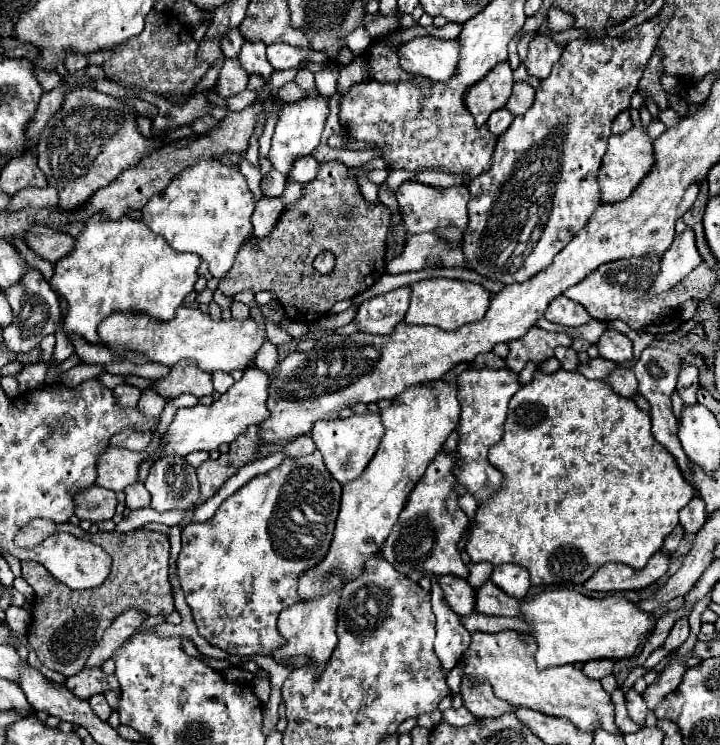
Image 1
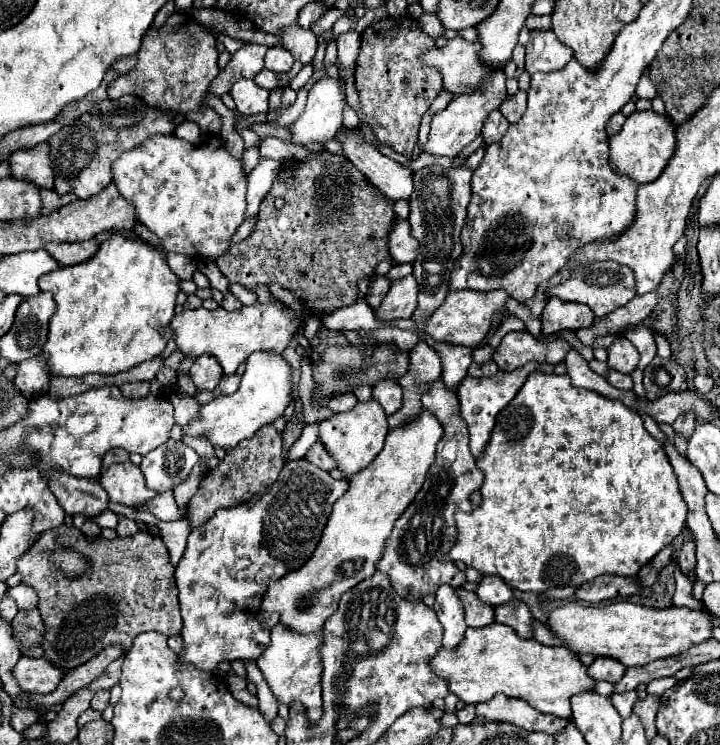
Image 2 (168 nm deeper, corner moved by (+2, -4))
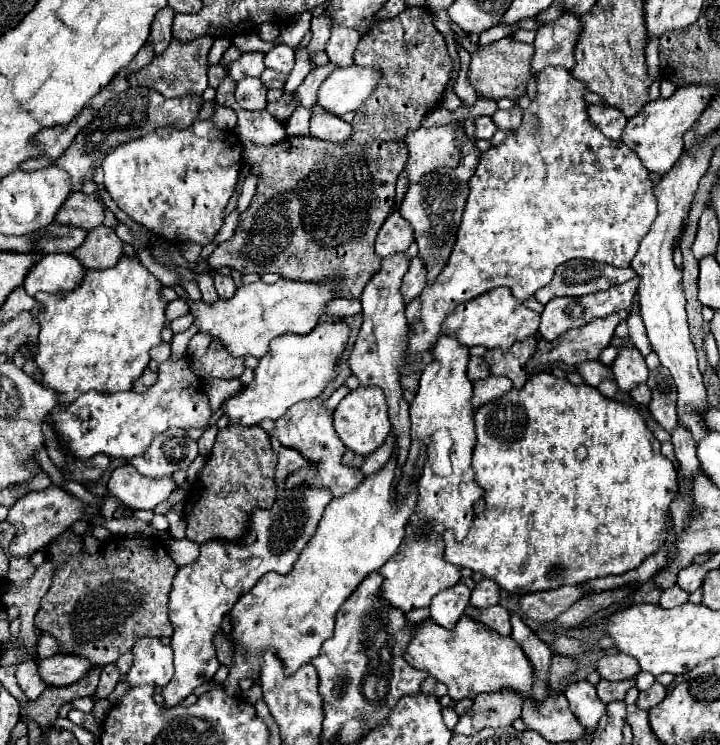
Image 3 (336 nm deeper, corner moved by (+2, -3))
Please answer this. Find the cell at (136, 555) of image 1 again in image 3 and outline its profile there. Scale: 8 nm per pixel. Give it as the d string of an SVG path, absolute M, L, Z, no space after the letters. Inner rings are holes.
M67 530L47 546L45 554L47 560L55 564L55 574L49 592L41 600L41 608L35 614L35 628L55 636L61 654L81 656L97 666L105 666L129 652L143 636L173 636L173 624L169 620L169 592L173 574L179 566L171 560L163 540L127 536L125 544L125 538L113 538L111 546L103 546L95 554L87 554L83 552L83 538L73 530Z

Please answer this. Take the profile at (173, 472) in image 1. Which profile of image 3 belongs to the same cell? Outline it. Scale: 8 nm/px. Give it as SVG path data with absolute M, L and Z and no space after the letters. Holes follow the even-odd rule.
M169 428L153 440L145 456L129 460L145 476L171 476L177 470L187 470L197 456L197 442L185 430Z

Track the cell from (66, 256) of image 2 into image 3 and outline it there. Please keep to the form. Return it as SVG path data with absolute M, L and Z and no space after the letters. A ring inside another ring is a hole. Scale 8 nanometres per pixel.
M97 226L87 234L87 242L83 242L73 256L81 260L85 268L109 268L123 254L123 242L115 234L113 228Z

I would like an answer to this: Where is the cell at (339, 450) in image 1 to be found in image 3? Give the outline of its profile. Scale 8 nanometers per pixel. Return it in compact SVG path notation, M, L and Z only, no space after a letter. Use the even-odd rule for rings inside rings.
M363 386L349 392L333 412L333 426L339 440L345 444L347 450L353 450L359 456L369 456L371 452L375 452L385 442L391 430L383 392L379 388L363 388Z

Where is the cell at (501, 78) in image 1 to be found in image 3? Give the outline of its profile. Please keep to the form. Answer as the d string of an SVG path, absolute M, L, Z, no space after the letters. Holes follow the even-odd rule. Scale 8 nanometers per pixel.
M457 122L409 132L405 136L405 144L409 148L409 160L405 164L409 182L417 182L423 174L437 168L455 168L461 160L461 148L457 142L459 132L461 128Z

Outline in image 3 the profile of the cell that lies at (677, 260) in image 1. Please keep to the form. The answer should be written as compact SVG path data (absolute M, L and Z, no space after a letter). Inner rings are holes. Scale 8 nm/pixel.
M631 304L627 310L619 310L619 312L613 312L611 316L605 316L605 318L595 318L591 320L591 324L585 324L585 328L575 328L575 330L569 330L569 332L563 332L557 340L553 342L547 342L547 340L539 340L539 346L537 346L537 352L535 356L531 358L531 366L535 372L541 372L541 370L549 370L549 364L551 362L565 362L567 366L575 366L579 362L585 362L585 360L595 360L599 356L599 352L603 348L609 346L611 342L611 334L615 330L617 324L621 324L623 320L629 318L629 314L637 310L637 304Z

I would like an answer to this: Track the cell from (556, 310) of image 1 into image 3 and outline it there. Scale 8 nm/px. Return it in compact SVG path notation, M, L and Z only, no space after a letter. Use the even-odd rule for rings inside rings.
M637 278L625 282L625 284L617 284L609 290L603 290L603 292L595 292L595 294L589 294L589 296L581 296L581 298L553 298L547 302L543 314L541 314L541 324L539 324L539 334L545 338L545 340L555 340L559 334L563 334L565 330L571 330L571 328L581 328L585 324L589 324L593 318L603 318L603 316L609 316L617 310L625 310L631 302L633 302L633 296L637 292Z

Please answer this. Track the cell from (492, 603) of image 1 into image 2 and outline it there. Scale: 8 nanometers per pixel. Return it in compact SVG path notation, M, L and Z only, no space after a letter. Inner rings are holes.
M509 601L495 607L495 621L509 625L523 639L533 639L533 617L523 601Z

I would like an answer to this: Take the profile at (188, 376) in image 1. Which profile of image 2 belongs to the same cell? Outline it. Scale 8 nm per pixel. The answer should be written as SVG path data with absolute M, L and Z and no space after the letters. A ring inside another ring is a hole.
M205 353L195 359L193 367L189 369L189 375L191 375L197 389L213 391L219 385L219 381L223 379L223 369L217 365L213 355Z

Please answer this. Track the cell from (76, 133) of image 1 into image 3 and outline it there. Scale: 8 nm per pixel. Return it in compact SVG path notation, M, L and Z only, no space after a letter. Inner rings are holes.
M127 88L117 98L109 100L105 108L101 108L101 112L75 136L73 144L55 160L55 164L69 174L73 190L81 190L85 180L93 180L95 168L101 166L101 160L113 148L149 134L151 128L163 128L163 126L173 126L179 130L189 128L199 114L201 102L203 98L195 98L195 96L169 100L149 88Z

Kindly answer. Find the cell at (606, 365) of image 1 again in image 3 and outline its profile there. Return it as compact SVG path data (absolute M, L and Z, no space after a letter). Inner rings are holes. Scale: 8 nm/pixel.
M639 384L639 386L633 388L629 394L631 394L631 398L633 398L637 404L649 404L649 400L651 400L651 392L649 392L647 384Z

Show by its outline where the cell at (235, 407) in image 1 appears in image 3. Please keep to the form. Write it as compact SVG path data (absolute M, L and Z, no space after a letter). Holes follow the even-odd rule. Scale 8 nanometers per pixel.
M345 322L319 324L311 334L293 336L285 334L269 344L269 352L259 360L251 384L239 394L223 402L221 412L229 418L229 426L255 426L265 418L279 420L289 406L317 398L325 384L335 378L337 356L345 350L349 338L349 326Z

